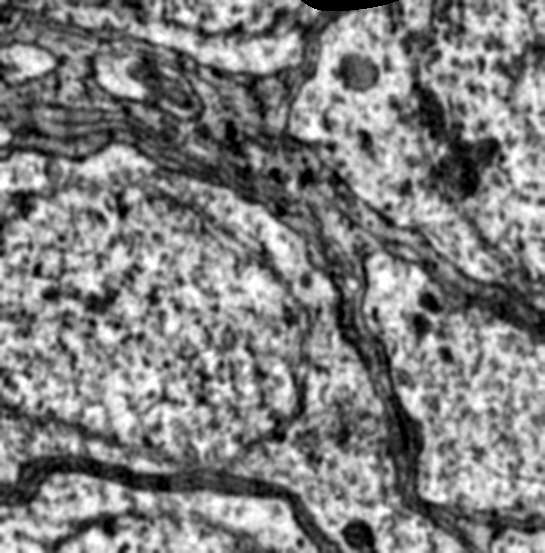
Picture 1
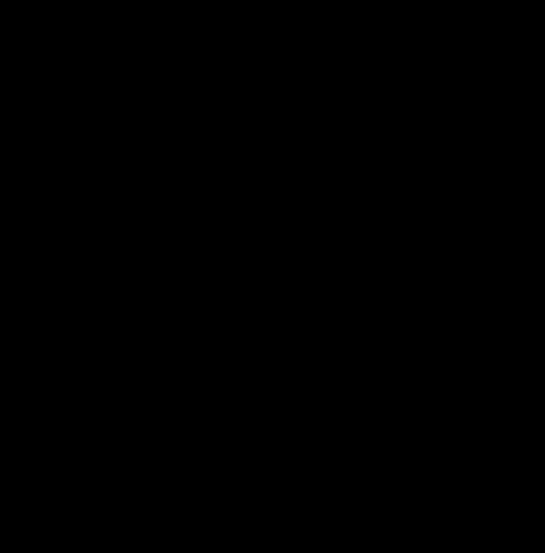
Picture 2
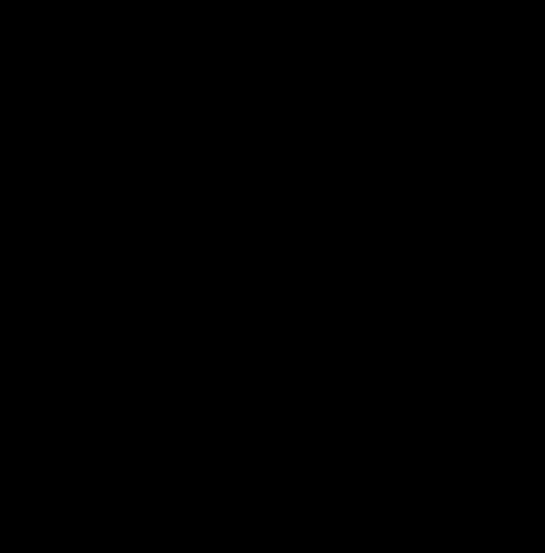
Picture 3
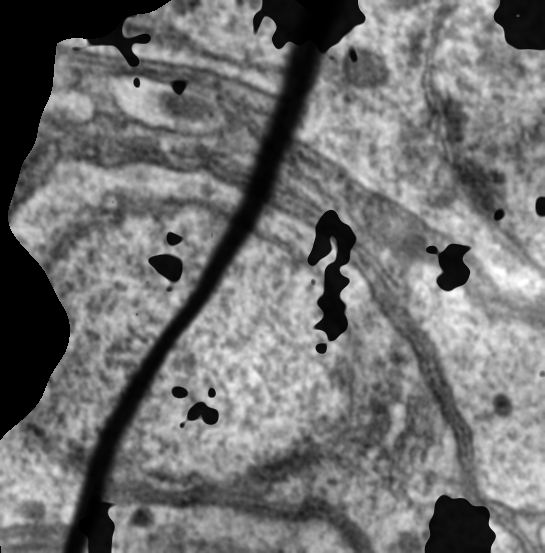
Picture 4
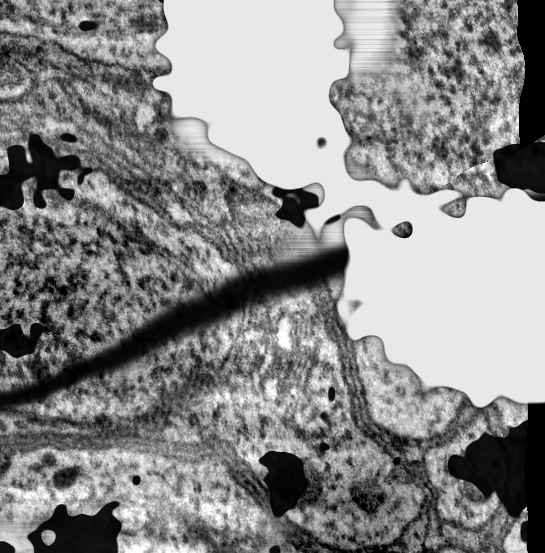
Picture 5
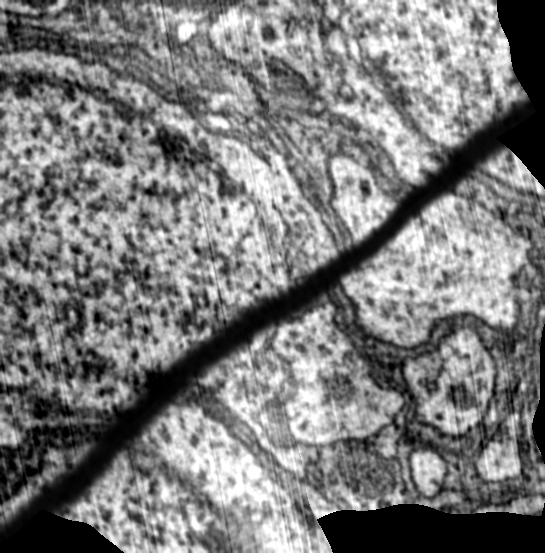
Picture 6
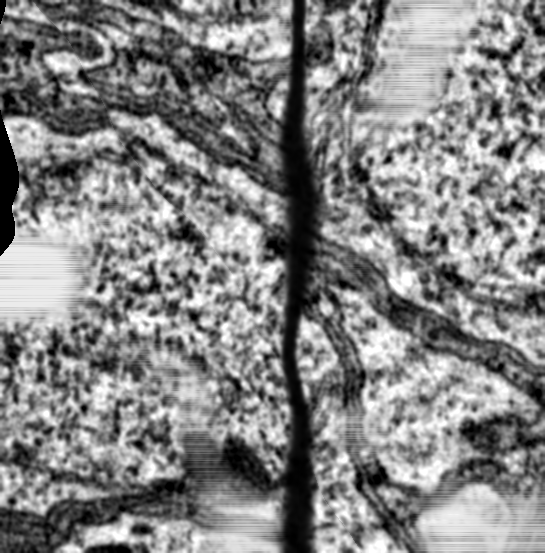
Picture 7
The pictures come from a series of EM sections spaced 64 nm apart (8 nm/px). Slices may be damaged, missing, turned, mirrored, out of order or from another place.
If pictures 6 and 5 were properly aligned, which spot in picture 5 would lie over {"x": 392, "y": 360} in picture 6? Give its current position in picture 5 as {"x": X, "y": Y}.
{"x": 412, "y": 453}

